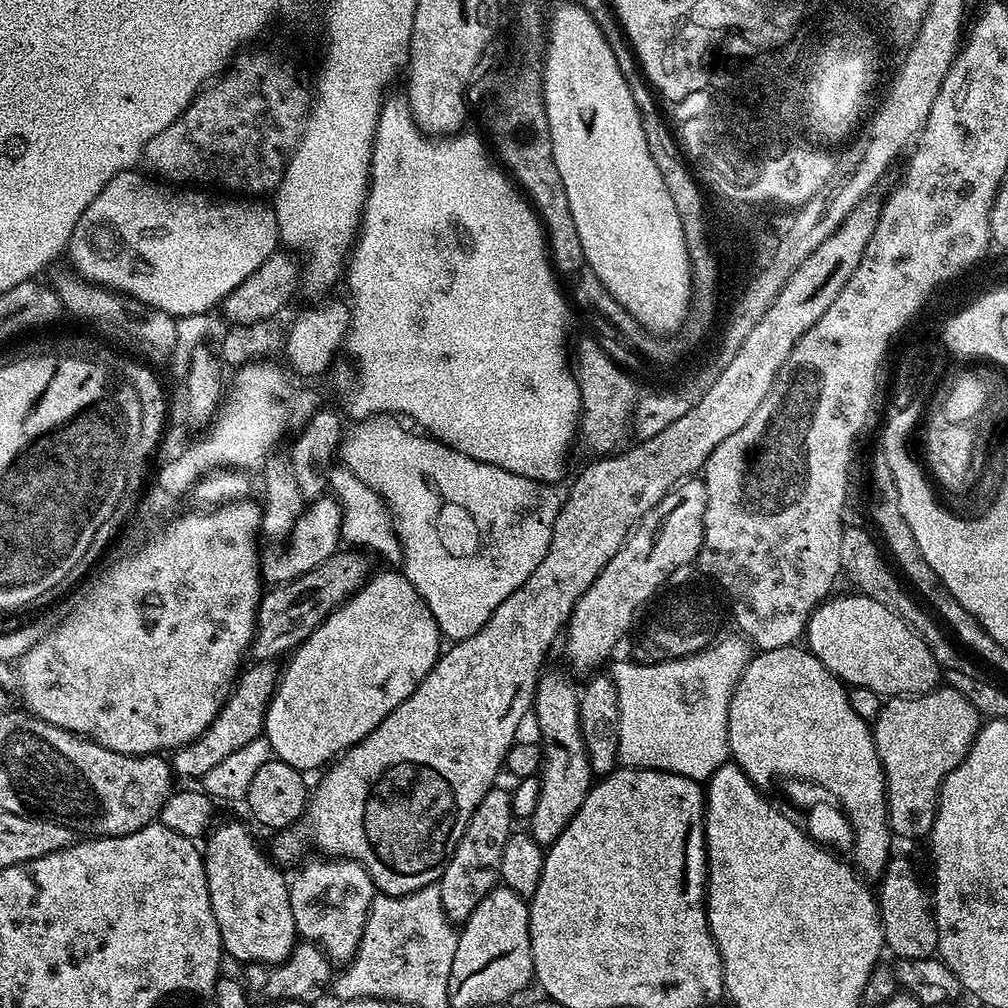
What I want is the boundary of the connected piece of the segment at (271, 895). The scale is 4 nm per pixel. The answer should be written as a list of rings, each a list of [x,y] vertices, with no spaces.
[[[236,820],[219,824],[207,833],[202,855],[210,906],[218,922],[224,952],[236,960],[244,960],[245,965],[281,964],[298,943],[288,897],[289,881],[286,876],[284,880],[280,873],[283,871],[273,863],[265,849],[264,852],[260,849],[246,825]]]

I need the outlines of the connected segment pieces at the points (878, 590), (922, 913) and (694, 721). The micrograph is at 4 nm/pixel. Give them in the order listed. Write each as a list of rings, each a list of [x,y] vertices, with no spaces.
[[[847,525],[842,534],[841,553],[839,555],[840,569],[843,575],[857,587],[855,588],[861,595],[868,596],[874,601],[879,602],[889,610],[890,614],[897,615],[902,622],[906,622],[911,629],[914,629],[919,637],[926,642],[927,649],[933,655],[934,660],[940,665],[941,669],[965,671],[968,664],[958,654],[957,645],[940,630],[941,625],[933,620],[908,596],[904,590],[905,585],[901,579],[894,576],[895,571],[886,564],[882,554],[883,551],[879,543],[874,542],[873,538],[858,526]]]
[[[893,855],[884,868],[884,875],[879,877],[880,892],[878,888],[878,903],[880,906],[880,921],[884,927],[884,943],[887,951],[893,952],[893,957],[909,960],[910,958],[926,958],[936,956],[938,946],[938,930],[936,919],[932,913],[932,897],[929,889],[920,885],[920,876],[916,868],[904,856]]]
[[[736,636],[709,643],[701,652],[673,660],[611,661],[610,675],[618,690],[621,765],[656,768],[706,782],[714,770],[729,763],[728,703],[754,655],[749,641]]]

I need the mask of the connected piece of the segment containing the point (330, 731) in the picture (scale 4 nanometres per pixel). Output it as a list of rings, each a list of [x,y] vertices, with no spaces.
[[[384,571],[388,572],[380,572],[377,576],[376,573],[369,575],[366,583],[359,588],[351,598],[345,600],[339,608],[335,608],[333,612],[301,642],[299,648],[295,649],[295,651],[287,657],[287,660],[289,659],[288,665],[282,668],[282,675],[279,677],[276,693],[263,709],[263,712],[265,712],[264,720],[262,719],[262,735],[272,747],[273,757],[282,762],[286,762],[290,766],[294,766],[300,772],[308,774],[311,773],[311,768],[321,767],[320,769],[323,769],[333,758],[339,757],[341,754],[347,752],[348,749],[354,747],[362,738],[369,736],[372,731],[380,725],[382,718],[386,718],[386,714],[390,714],[406,698],[410,698],[412,691],[420,685],[422,678],[426,678],[426,674],[430,674],[430,670],[436,665],[436,661],[440,658],[442,651],[442,643],[440,644],[440,640],[442,641],[442,633],[440,627],[436,625],[436,619],[430,614],[426,602],[420,597],[418,590],[414,590],[414,586],[411,582],[399,571]]]

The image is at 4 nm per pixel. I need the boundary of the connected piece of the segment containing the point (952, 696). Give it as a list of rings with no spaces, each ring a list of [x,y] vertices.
[[[937,686],[931,692],[920,696],[893,696],[880,705],[880,714],[874,721],[872,737],[878,750],[878,758],[884,767],[884,785],[888,795],[888,827],[897,837],[912,840],[915,836],[927,837],[934,826],[936,806],[940,794],[940,784],[971,750],[980,732],[982,717],[979,712],[958,694],[958,690],[947,686]]]

